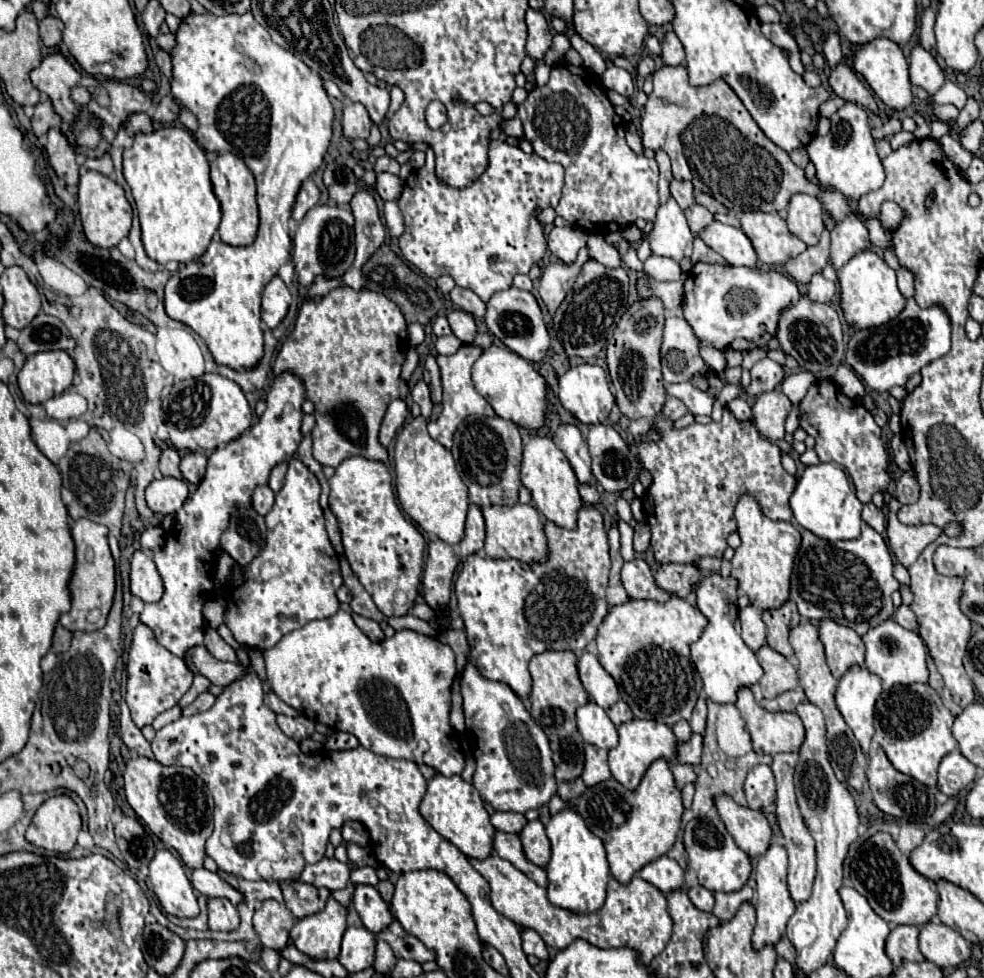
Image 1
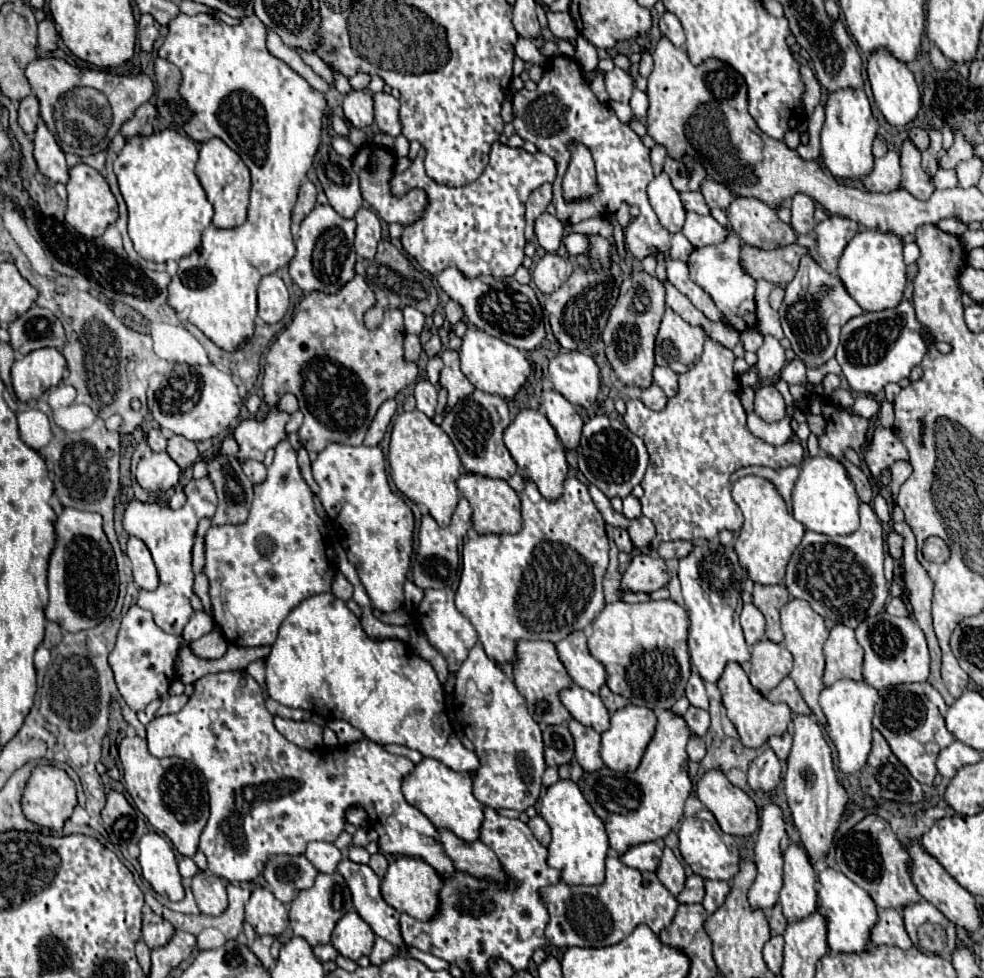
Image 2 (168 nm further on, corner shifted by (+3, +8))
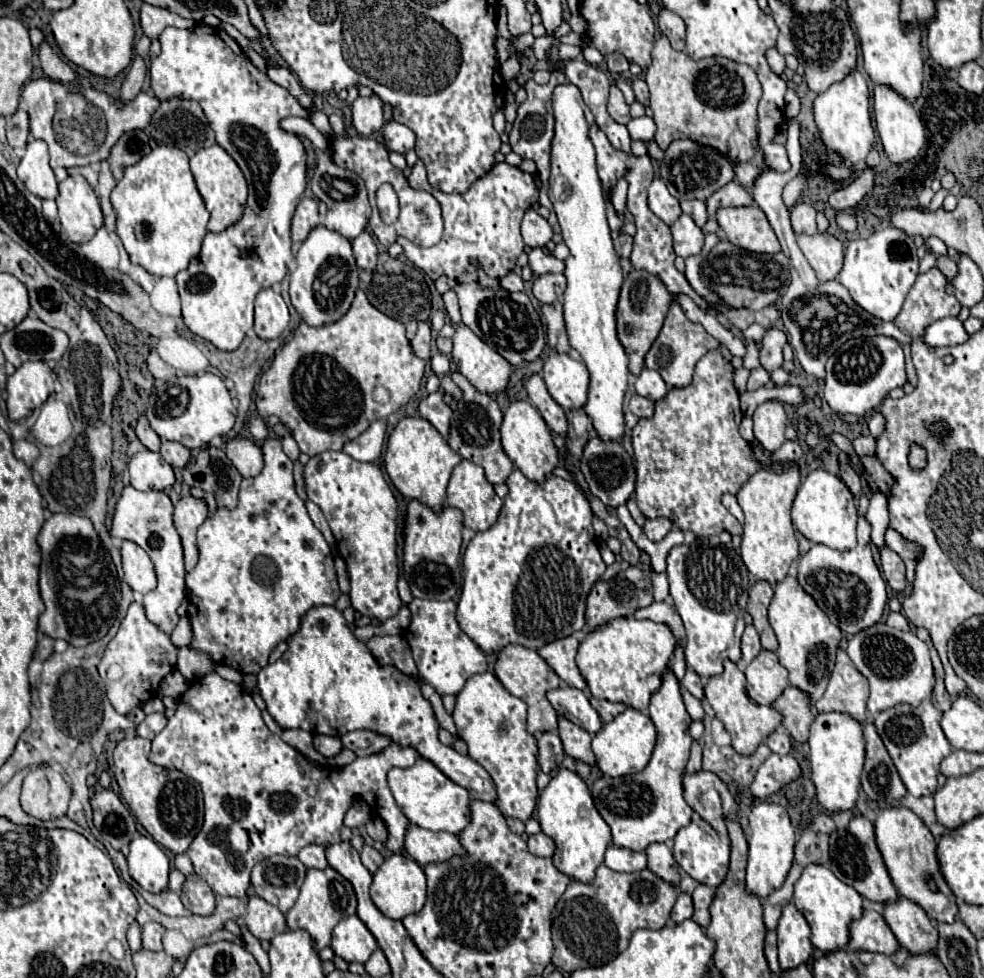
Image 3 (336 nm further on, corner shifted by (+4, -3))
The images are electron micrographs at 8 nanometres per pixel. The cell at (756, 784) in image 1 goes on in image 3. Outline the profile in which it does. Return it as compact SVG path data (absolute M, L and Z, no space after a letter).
M771 753L759 765L749 791L757 799L767 799L773 793L777 793L783 785L797 779L799 773L801 773L799 763L791 755L775 755L775 753Z

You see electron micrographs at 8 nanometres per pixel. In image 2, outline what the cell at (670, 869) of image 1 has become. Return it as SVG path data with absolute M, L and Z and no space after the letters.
M646 842L642 846L638 844L638 846L628 848L624 854L620 854L620 860L630 868L654 872L658 868L660 856L662 856L662 848L654 846L654 842Z

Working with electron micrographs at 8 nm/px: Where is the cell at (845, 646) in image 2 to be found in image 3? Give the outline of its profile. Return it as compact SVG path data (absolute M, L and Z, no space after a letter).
M837 649L835 669L831 673L831 681L823 693L823 697L815 703L817 711L845 711L851 713L857 721L867 719L867 703L869 685L867 679L859 673L855 663L849 659L845 649Z

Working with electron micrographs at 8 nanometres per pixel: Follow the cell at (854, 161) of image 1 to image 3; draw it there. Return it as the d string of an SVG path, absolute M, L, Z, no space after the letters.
M859 71L845 77L841 83L833 83L825 93L819 93L815 99L815 123L821 133L823 145L841 155L847 165L863 165L867 153L873 147L875 131L869 115L869 89Z

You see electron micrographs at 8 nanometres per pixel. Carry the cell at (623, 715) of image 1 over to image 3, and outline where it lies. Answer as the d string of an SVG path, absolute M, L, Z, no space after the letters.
M589 695L589 701L591 701L593 709L599 713L603 723L609 723L613 717L617 717L619 713L623 713L627 709L623 703L611 703L611 701L605 701L605 699L597 699L593 695Z

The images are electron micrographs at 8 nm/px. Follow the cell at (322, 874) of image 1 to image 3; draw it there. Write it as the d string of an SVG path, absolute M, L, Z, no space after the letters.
M309 845L309 847L303 847L297 855L301 859L301 863L307 867L307 869L327 869L327 855L325 855L325 849L321 845Z

